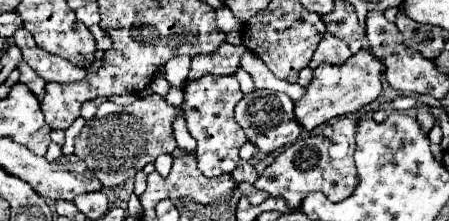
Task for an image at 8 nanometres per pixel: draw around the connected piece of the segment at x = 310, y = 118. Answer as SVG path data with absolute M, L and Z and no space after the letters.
M360 49L342 65L328 65L328 63L318 65L314 69L314 79L308 85L304 97L300 101L296 101L296 107L294 107L296 121L306 131L312 131L314 127L318 127L334 117L360 111L362 107L366 107L380 95L382 73L384 73L384 67L380 65L380 61L376 61L376 57L372 57L370 49Z

